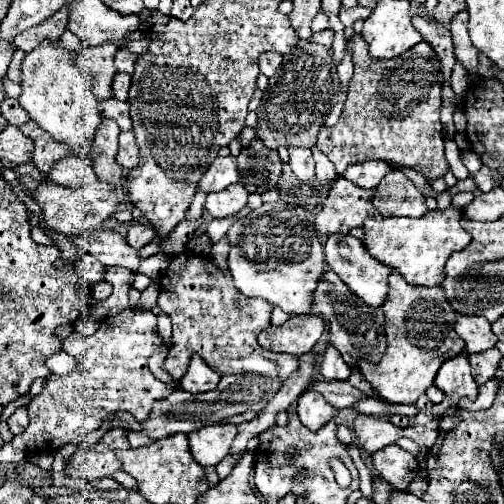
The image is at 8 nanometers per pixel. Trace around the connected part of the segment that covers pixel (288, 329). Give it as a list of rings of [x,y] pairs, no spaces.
[[[297,315],[279,327],[271,325],[263,333],[259,333],[259,345],[275,353],[289,353],[299,357],[315,347],[323,331],[325,331],[325,321],[321,317]]]

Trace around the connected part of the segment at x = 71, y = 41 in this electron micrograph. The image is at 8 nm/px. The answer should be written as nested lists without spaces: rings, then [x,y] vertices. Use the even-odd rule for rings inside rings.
[[[66,30],[63,33],[60,41],[63,44],[64,48],[71,52],[77,52],[82,49],[80,39],[69,30]]]

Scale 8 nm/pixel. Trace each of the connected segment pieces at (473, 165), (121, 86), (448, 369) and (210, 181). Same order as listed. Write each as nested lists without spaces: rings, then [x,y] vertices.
[[[467,149],[467,151],[463,151],[463,165],[469,169],[469,173],[475,173],[479,169],[479,165],[483,165],[483,163],[475,151]]]
[[[117,73],[113,81],[113,97],[119,101],[127,101],[129,87],[131,87],[131,77],[127,73]]]
[[[463,353],[463,355],[457,355],[453,359],[447,359],[433,385],[439,387],[445,395],[451,395],[451,399],[461,399],[461,397],[467,397],[467,399],[475,399],[477,397],[477,383],[473,381],[471,373],[469,373],[469,355]]]
[[[217,157],[207,173],[203,175],[203,179],[199,181],[199,189],[205,193],[211,191],[223,191],[225,187],[229,187],[231,183],[239,181],[239,165],[235,157]]]

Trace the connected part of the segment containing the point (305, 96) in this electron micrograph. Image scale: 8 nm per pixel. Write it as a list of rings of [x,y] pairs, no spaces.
[[[299,39],[299,45],[289,55],[283,55],[283,63],[273,77],[269,87],[263,91],[261,105],[257,107],[257,137],[267,149],[277,147],[313,147],[317,133],[325,123],[331,107],[337,101],[339,75],[327,49],[319,43]]]

